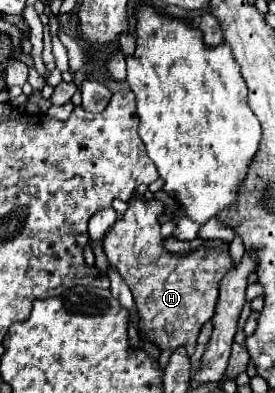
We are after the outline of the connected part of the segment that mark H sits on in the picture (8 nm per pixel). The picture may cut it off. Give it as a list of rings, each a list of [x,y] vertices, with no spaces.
[[[140,196],[130,198],[128,210],[116,220],[104,238],[104,252],[108,262],[114,264],[132,290],[140,314],[140,332],[146,340],[168,352],[184,346],[192,356],[202,324],[214,316],[218,284],[234,262],[228,254],[228,242],[222,240],[210,240],[206,246],[184,256],[168,254],[162,244],[164,238],[158,222],[162,212],[164,204],[158,200],[144,200]]]

